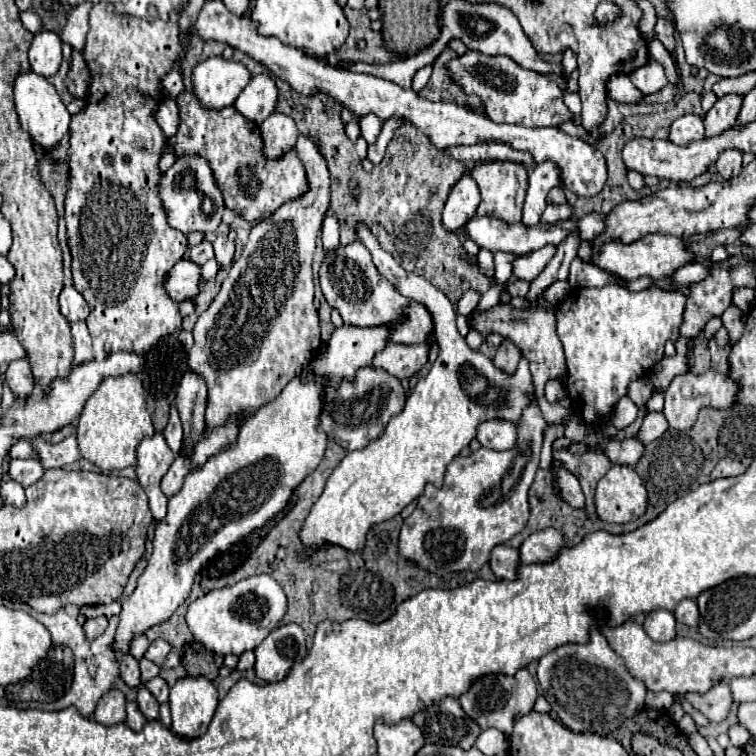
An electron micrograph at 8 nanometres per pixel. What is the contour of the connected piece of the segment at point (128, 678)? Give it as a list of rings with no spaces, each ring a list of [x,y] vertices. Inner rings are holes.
[[[128,653],[122,657],[120,661],[120,677],[128,687],[140,687],[140,669],[138,669],[138,661]]]

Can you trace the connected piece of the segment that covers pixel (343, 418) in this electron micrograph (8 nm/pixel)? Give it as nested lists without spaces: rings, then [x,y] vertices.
[[[364,367],[362,371],[358,371],[354,383],[342,381],[340,391],[326,389],[320,429],[328,435],[330,441],[338,443],[346,451],[356,451],[380,437],[390,417],[398,415],[404,409],[404,401],[406,393],[396,377],[392,377],[384,369]]]

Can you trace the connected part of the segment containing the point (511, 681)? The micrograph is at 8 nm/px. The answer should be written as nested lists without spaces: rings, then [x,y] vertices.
[[[520,669],[516,675],[502,675],[502,673],[488,673],[478,677],[470,689],[458,697],[460,707],[464,709],[464,713],[474,719],[478,723],[480,729],[490,729],[496,727],[500,729],[504,735],[510,735],[512,725],[518,717],[526,715],[532,711],[534,701],[538,697],[536,691],[536,683],[534,677],[528,673],[528,669]]]

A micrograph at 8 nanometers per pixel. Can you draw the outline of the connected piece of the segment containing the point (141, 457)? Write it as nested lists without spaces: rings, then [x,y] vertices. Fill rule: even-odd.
[[[156,433],[154,437],[142,439],[142,443],[136,449],[136,457],[138,457],[138,465],[136,465],[138,481],[148,495],[152,515],[158,521],[166,515],[166,503],[168,503],[168,499],[160,491],[160,481],[170,469],[176,455],[166,447],[162,433]]]

